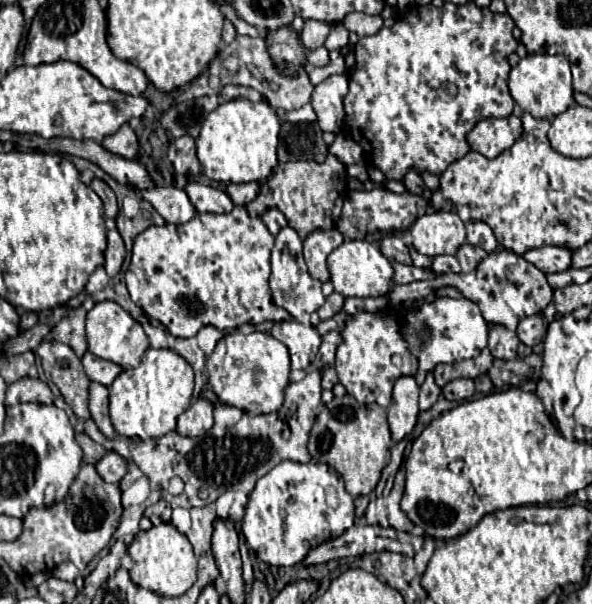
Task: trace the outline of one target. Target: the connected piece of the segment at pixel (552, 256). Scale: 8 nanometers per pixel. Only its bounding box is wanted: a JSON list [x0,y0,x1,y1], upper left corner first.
[522,246,572,272]

